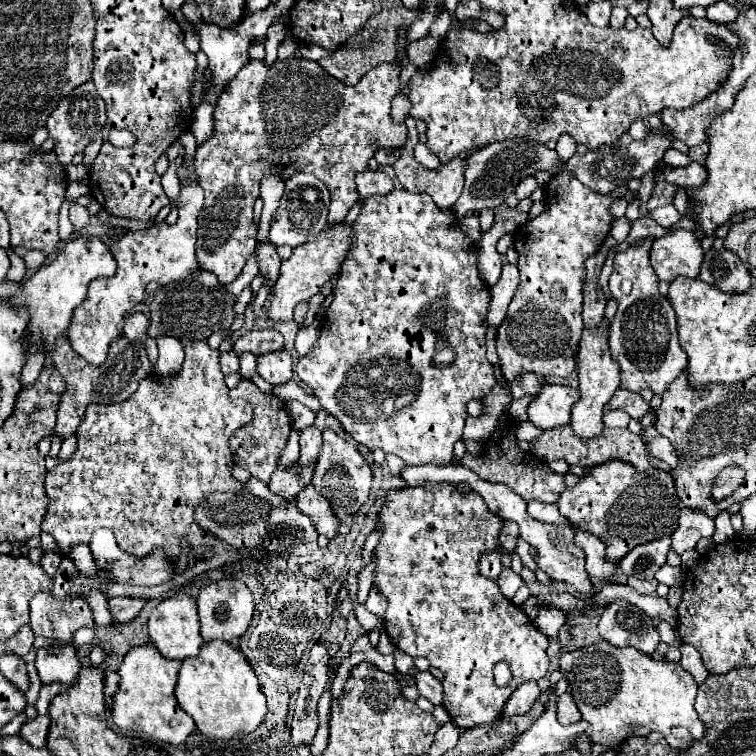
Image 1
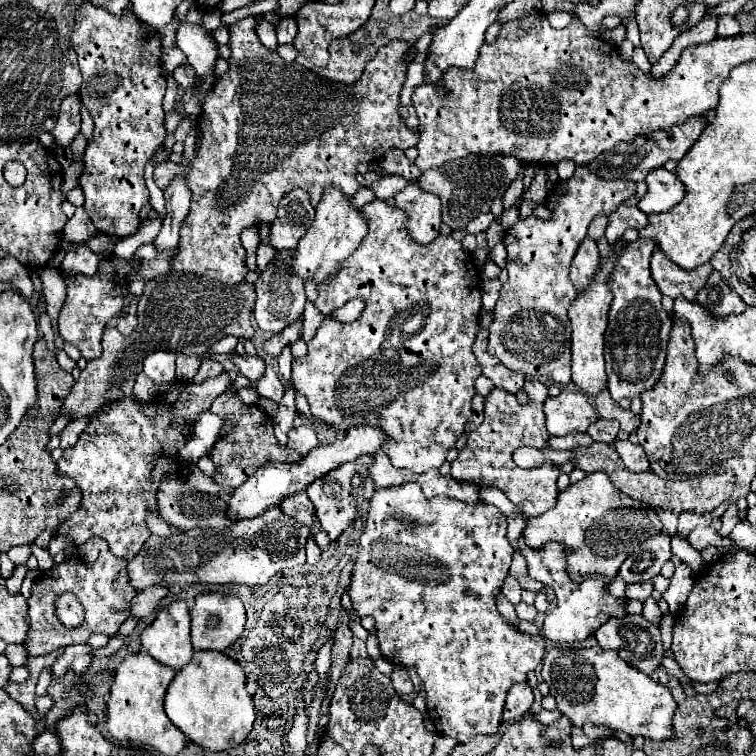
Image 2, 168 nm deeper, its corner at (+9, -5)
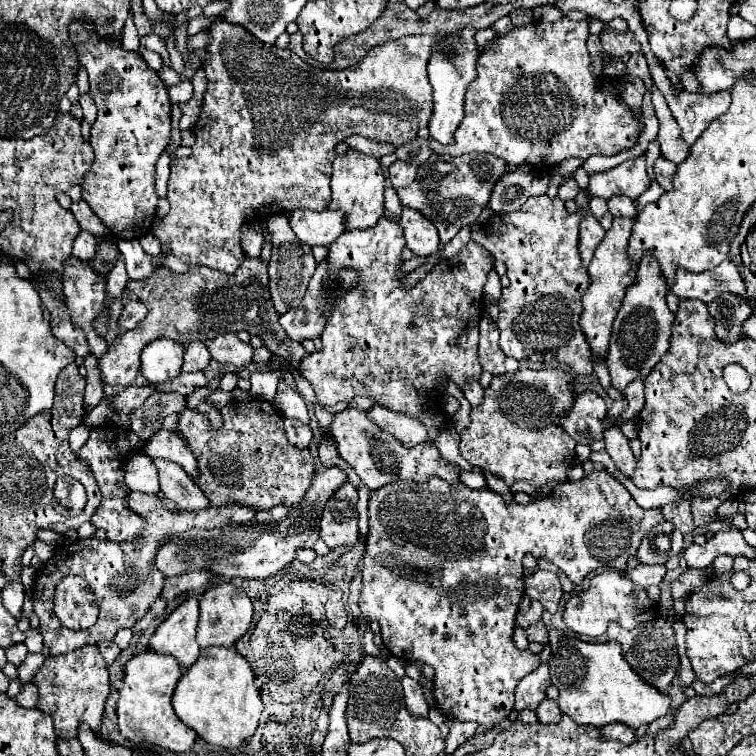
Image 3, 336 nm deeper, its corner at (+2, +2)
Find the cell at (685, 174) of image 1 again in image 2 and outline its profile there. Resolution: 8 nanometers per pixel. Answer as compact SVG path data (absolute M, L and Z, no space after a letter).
M656 168L648 172L646 184L648 192L638 202L638 208L646 214L666 212L684 198L684 184L678 180L676 174L668 172L666 168Z

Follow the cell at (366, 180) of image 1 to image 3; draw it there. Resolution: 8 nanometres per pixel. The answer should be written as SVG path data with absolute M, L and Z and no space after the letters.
M397 161L389 167L389 181L391 181L393 189L411 185L415 181L415 175L417 175L417 165L411 165L405 161Z

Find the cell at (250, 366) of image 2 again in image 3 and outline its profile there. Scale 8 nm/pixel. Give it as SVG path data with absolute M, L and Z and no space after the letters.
M223 333L215 339L205 341L211 359L219 363L229 363L235 367L247 367L253 363L253 347L249 343L239 341L235 333Z

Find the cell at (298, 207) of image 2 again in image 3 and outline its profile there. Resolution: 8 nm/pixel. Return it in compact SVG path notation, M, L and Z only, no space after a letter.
M339 209L315 211L293 211L291 229L307 245L329 247L341 233L345 233L345 215Z

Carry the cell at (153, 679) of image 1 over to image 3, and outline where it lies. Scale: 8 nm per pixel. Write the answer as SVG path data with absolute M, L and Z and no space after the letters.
M145 651L127 661L123 687L119 691L119 701L117 701L117 717L119 717L117 725L125 739L133 743L153 743L173 753L185 753L193 745L197 737L195 731L191 731L175 715L171 705L171 695L181 675L183 669L171 655L157 655L155 651Z

